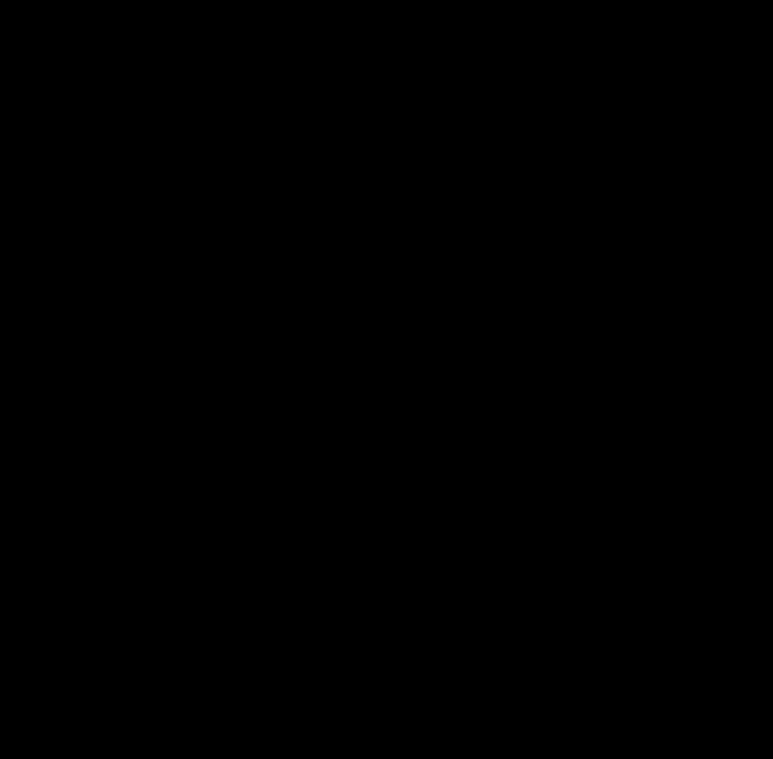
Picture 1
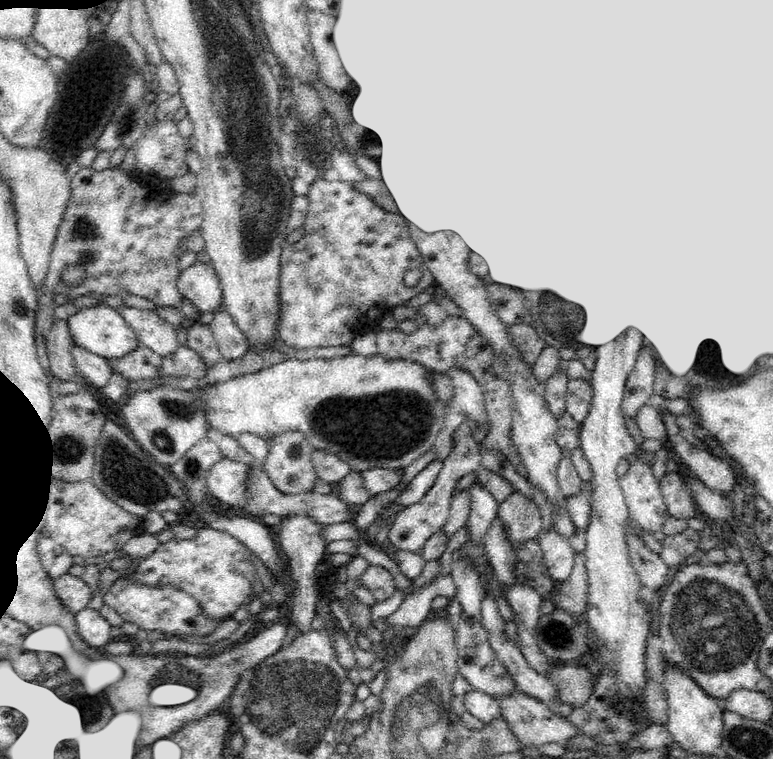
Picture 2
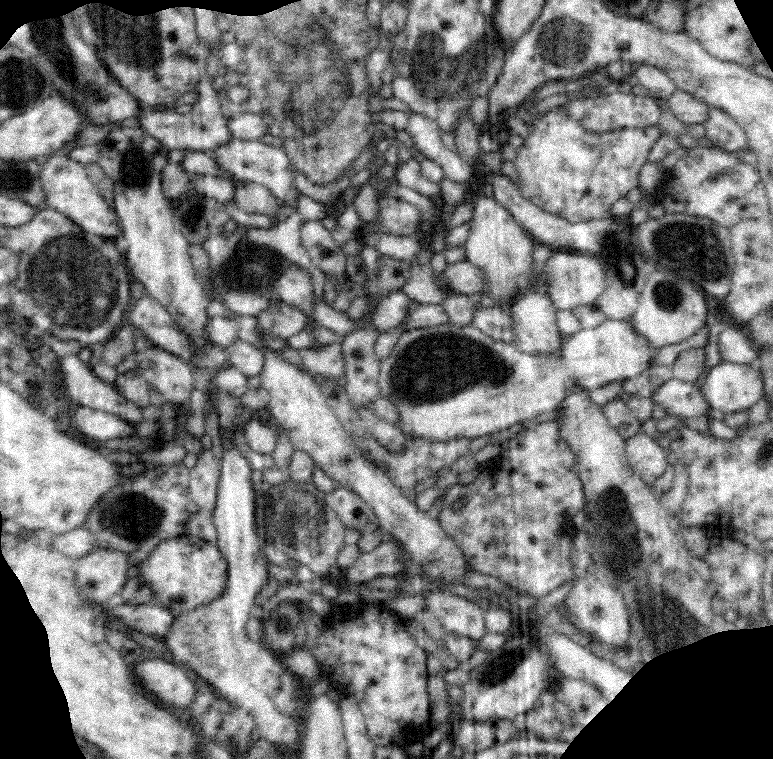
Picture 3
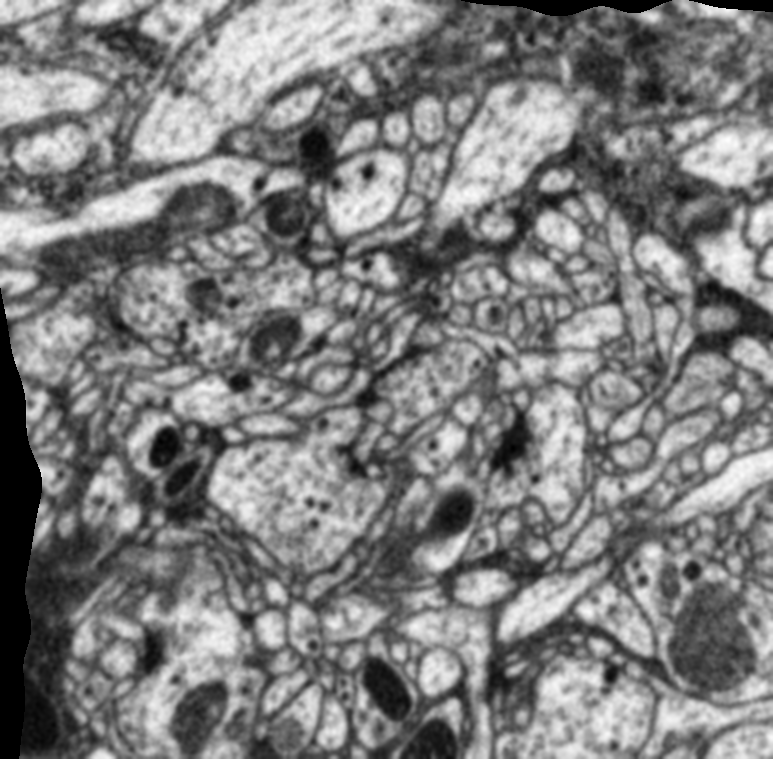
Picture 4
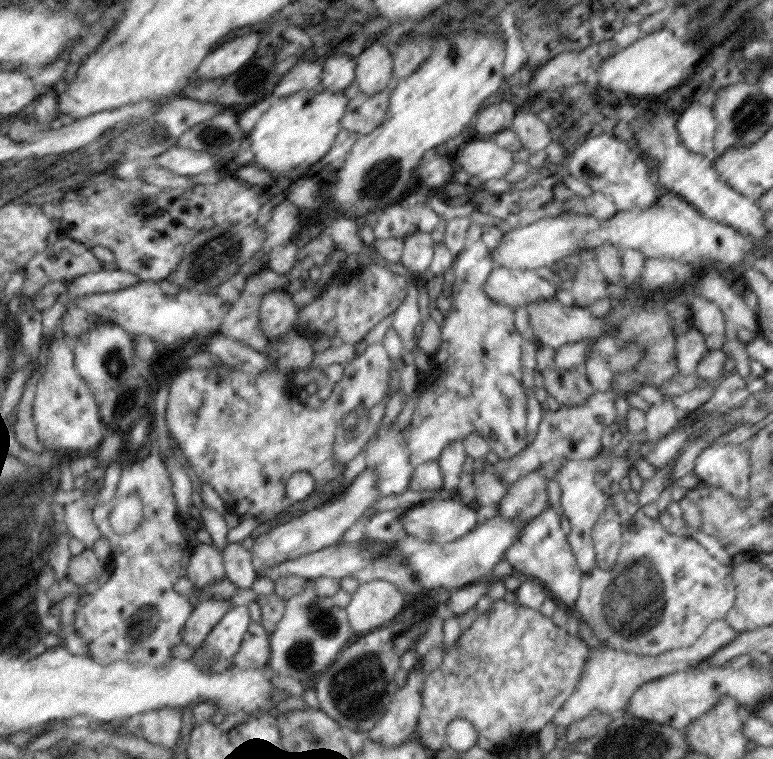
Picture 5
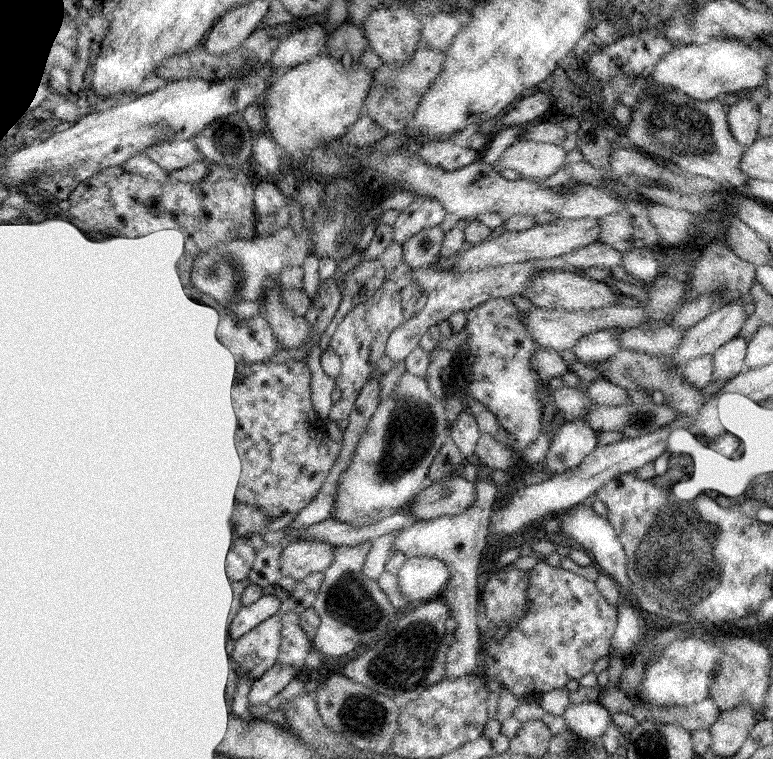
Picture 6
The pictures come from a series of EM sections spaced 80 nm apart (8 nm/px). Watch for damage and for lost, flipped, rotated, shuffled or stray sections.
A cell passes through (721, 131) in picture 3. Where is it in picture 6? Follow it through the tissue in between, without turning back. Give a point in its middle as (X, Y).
(474, 752)

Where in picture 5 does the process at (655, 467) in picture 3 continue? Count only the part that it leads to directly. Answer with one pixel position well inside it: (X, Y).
(207, 566)

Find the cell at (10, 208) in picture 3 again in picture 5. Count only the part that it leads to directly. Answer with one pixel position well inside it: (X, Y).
(696, 126)

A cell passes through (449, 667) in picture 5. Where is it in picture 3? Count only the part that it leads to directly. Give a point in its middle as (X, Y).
(605, 112)

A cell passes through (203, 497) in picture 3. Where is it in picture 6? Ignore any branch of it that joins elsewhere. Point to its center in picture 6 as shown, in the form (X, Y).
(441, 154)

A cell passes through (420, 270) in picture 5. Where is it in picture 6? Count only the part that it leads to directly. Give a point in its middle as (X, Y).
(422, 250)

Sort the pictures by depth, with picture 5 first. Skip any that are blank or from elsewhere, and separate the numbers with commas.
5, 4, 6, 2, 3

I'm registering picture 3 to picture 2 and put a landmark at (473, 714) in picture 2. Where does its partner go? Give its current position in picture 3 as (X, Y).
(260, 119)

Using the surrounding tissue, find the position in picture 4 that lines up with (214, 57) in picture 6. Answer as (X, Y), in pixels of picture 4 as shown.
(275, 131)

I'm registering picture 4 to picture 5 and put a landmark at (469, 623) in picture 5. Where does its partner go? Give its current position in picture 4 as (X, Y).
(529, 677)

